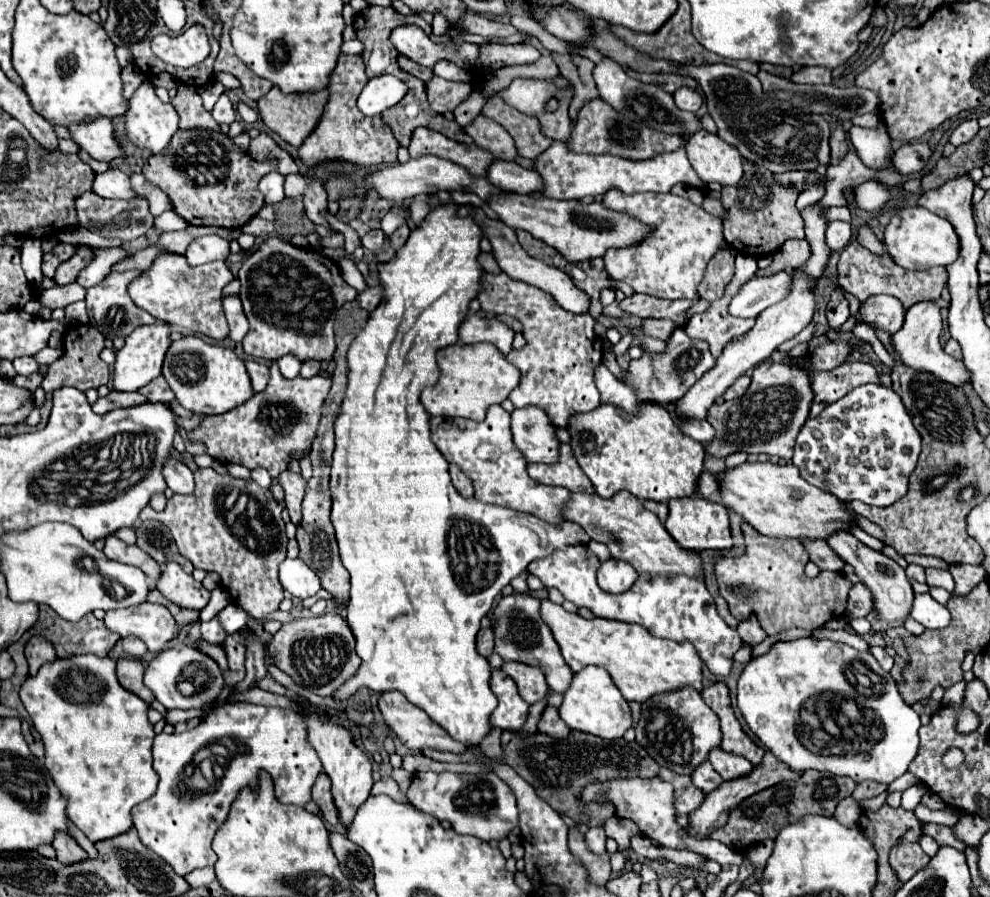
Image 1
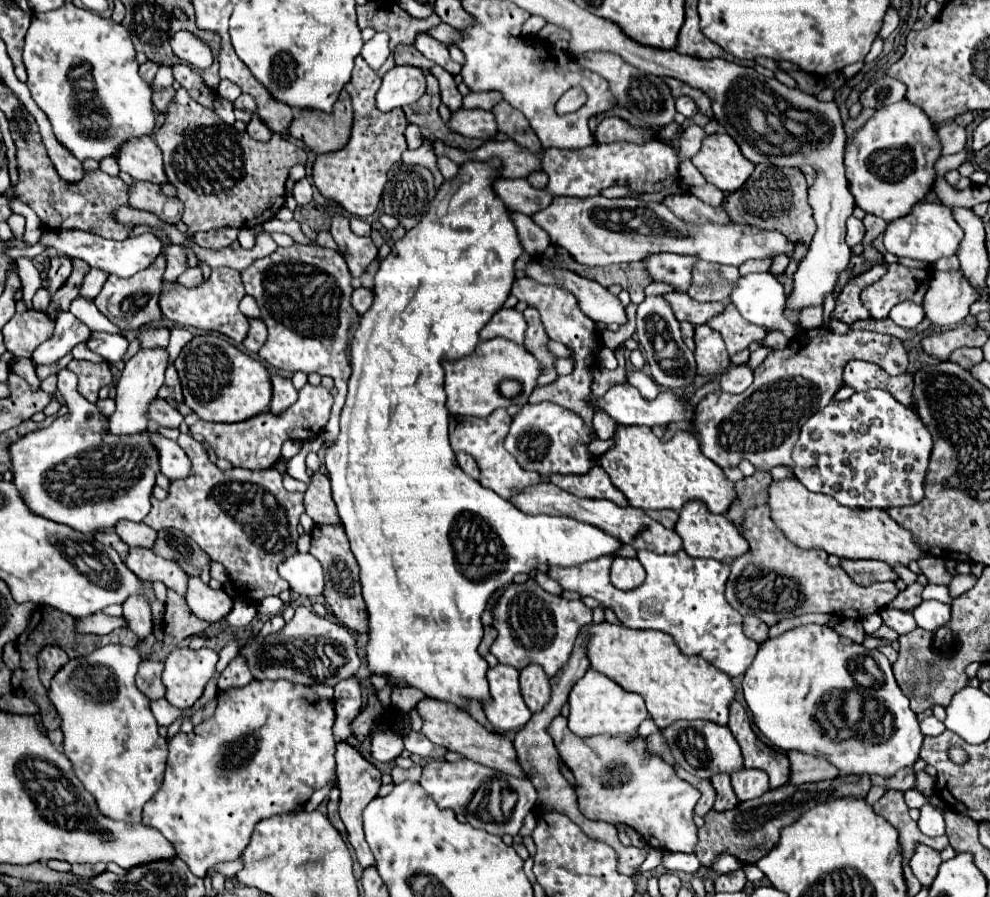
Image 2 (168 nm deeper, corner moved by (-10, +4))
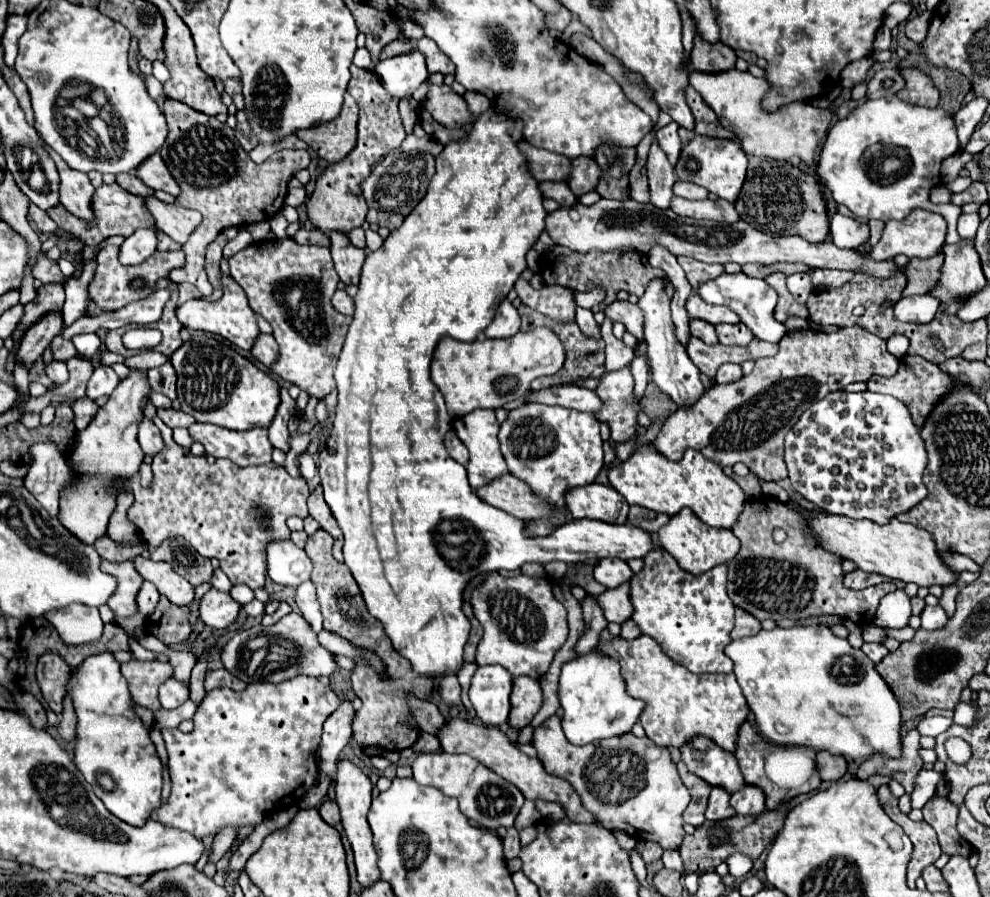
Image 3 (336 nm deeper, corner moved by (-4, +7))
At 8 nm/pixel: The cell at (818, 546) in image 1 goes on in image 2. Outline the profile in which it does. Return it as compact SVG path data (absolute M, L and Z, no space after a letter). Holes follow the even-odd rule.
M841 559L841 567L857 585L863 585L863 587L879 581L899 579L899 575L889 565L883 565L881 561L843 561Z

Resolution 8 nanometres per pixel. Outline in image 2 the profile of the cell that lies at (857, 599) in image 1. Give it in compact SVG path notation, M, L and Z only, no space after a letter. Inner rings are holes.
M913 583L909 585L905 591L901 591L899 599L895 599L889 607L895 607L895 609L901 609L901 611L913 611L915 607L919 607L923 603L923 587L919 583Z

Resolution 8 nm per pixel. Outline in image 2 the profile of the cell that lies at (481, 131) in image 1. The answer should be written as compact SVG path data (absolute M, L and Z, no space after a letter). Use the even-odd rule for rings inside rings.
M459 107L457 111L451 113L449 119L449 129L465 135L465 137L477 137L483 141L489 141L497 133L495 117L491 111L485 109L463 109Z

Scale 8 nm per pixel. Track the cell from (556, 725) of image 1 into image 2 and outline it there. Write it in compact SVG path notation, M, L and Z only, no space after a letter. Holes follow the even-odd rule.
M555 717L547 727L547 733L553 737L561 761L575 775L575 791L579 811L593 821L605 821L611 825L625 823L641 833L643 839L651 841L659 849L673 853L693 853L697 827L693 823L693 807L699 801L701 793L679 779L675 769L657 755L649 755L643 739L635 735L599 735L599 737L575 737L569 731L565 717ZM617 765L629 773L627 783L603 783L605 775L611 775Z

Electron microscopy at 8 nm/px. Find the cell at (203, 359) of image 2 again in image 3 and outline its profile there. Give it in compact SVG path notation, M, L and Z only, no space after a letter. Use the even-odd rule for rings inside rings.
M195 334L171 356L177 372L177 398L181 410L197 422L217 424L229 430L269 426L279 406L279 384L251 360L209 334Z

